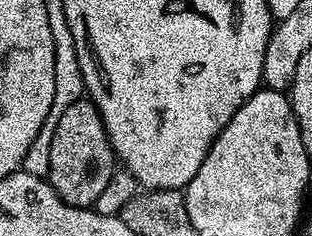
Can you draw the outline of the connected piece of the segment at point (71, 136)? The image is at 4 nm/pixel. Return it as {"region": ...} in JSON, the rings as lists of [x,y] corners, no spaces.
{"region":[[[86,96],[79,98],[76,104],[68,104],[68,108],[64,108],[64,116],[60,116],[56,123],[56,132],[52,132],[48,175],[51,188],[70,206],[90,208],[96,196],[104,192],[115,169],[114,150],[110,147],[110,137],[106,135],[97,106]]]}

